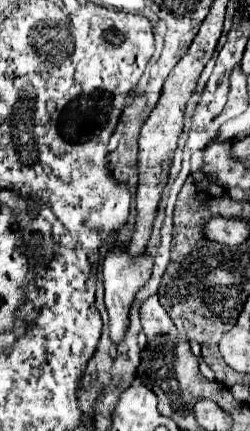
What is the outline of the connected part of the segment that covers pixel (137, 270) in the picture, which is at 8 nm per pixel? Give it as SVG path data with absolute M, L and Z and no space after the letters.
M112 250L108 252L108 256L104 258L102 264L102 272L104 272L104 292L106 292L106 310L110 316L110 338L114 344L120 344L126 338L128 326L130 326L130 308L132 302L136 298L136 292L146 286L146 282L150 280L152 274L152 260L148 258L148 254L144 254L142 258L130 258L128 252L118 252Z

